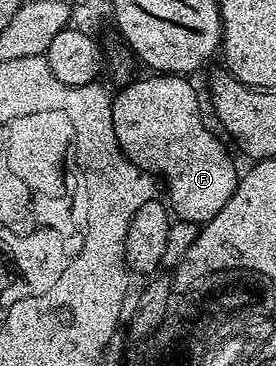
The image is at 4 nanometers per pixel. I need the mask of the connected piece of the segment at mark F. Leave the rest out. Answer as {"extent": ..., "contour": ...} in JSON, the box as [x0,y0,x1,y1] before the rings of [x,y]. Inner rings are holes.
{"extent":[111,74,240,226],"contour":[[[147,74],[144,80],[135,80],[132,84],[127,84],[119,93],[114,93],[111,109],[113,110],[113,130],[117,134],[117,142],[121,146],[121,150],[129,157],[142,172],[151,173],[152,177],[161,179],[167,183],[167,196],[171,199],[171,208],[176,213],[178,219],[185,222],[193,222],[200,226],[209,223],[213,218],[213,214],[217,214],[217,210],[221,210],[221,206],[225,206],[225,202],[229,202],[229,198],[233,194],[233,190],[239,184],[240,173],[235,172],[235,164],[231,161],[231,156],[227,153],[227,148],[203,125],[203,120],[199,117],[199,96],[195,93],[195,88],[190,84],[188,77],[183,74]]]}

